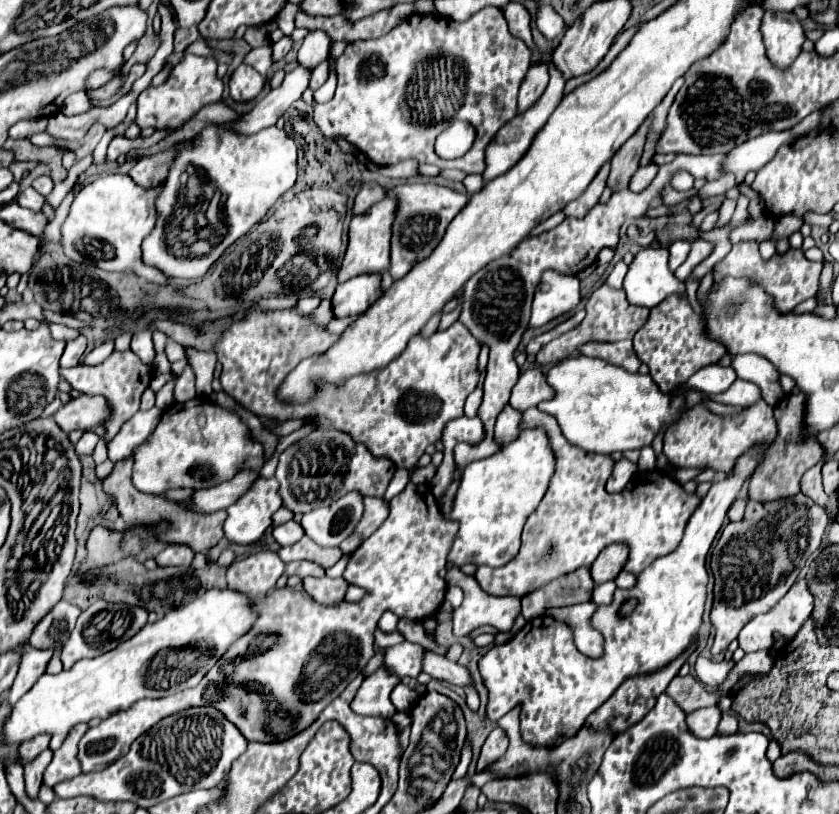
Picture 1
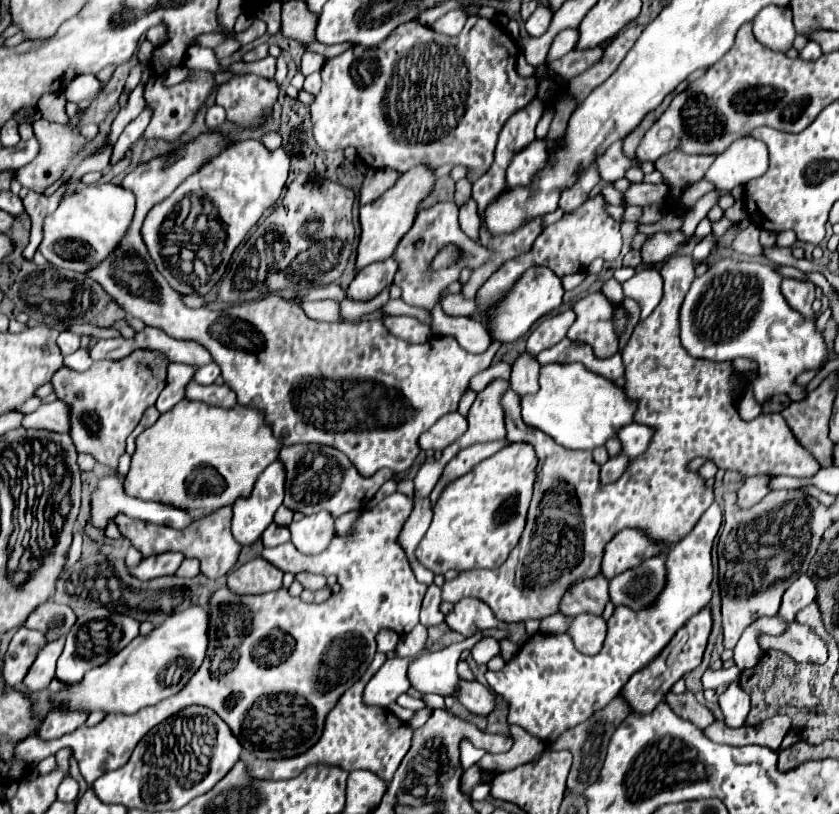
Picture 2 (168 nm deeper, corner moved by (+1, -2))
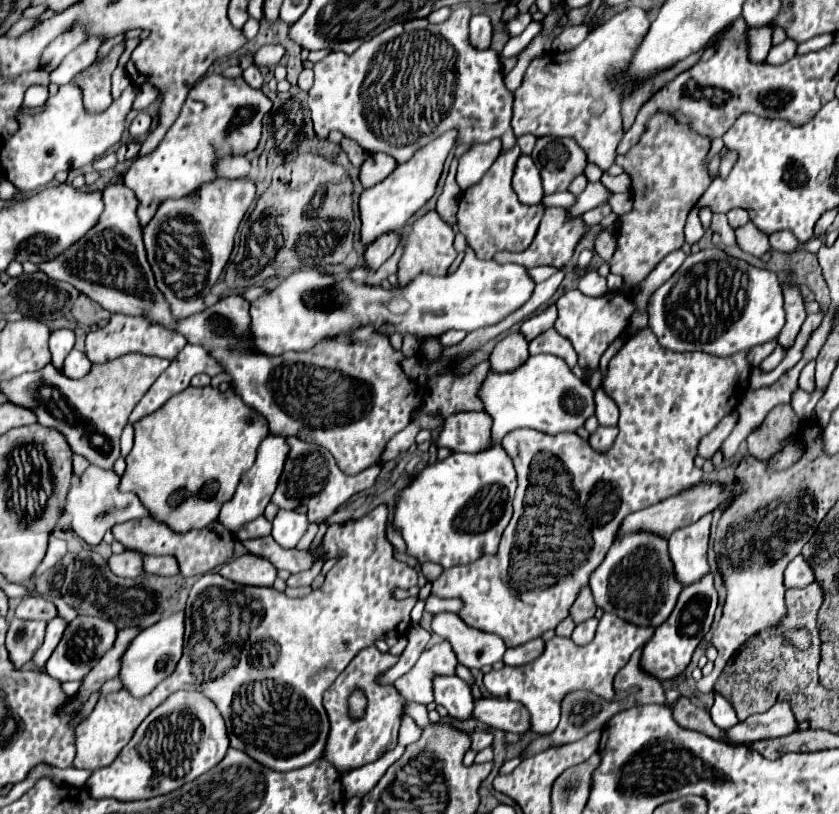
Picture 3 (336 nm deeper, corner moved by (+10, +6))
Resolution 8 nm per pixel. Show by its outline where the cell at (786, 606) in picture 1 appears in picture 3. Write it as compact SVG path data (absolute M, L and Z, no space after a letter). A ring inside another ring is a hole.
M796 556L788 564L788 568L784 572L784 586L786 586L786 590L790 590L790 588L804 588L804 586L808 586L812 582L814 582L812 568L808 566L808 562L802 556Z

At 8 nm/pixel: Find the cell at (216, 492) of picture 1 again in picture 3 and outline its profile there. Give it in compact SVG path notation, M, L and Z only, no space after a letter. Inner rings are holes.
M88 466L86 472L72 484L72 488L68 492L68 498L64 504L64 514L72 516L72 530L76 530L76 534L80 538L84 538L88 544L102 542L104 532L110 530L114 524L150 516L150 512L144 508L144 504L140 504L140 498L136 498L132 492L118 490L118 482L120 482L120 476L114 470Z

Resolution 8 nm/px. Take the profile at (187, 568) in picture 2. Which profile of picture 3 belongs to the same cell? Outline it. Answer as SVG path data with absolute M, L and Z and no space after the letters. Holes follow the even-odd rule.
M148 556L148 558L144 558L144 566L146 566L148 574L158 574L158 576L180 574L180 566L174 556Z

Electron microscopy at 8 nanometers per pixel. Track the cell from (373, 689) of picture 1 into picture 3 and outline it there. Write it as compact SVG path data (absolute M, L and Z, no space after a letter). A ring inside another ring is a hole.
M412 624L410 630L408 630L408 646L406 646L406 650L400 654L398 662L388 672L380 674L380 680L384 680L384 684L394 684L396 678L406 674L414 666L414 662L424 652L428 640L430 640L430 634L424 628L420 628L418 624Z

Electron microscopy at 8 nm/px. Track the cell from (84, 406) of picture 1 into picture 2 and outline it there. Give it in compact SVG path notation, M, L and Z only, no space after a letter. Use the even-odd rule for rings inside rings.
M51 402L39 406L35 412L25 414L23 428L33 430L51 430L51 432L69 432L69 406L65 402Z

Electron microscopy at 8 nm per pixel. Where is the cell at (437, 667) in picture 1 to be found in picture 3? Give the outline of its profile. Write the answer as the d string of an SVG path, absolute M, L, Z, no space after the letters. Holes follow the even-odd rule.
M476 698L474 718L506 732L524 734L528 730L528 712L520 702L510 702L504 698Z

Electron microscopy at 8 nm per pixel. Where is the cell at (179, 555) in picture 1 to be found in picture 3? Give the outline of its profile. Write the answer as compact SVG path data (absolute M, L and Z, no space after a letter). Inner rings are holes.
M124 550L122 554L112 554L108 566L120 578L138 578L144 574L144 554Z

